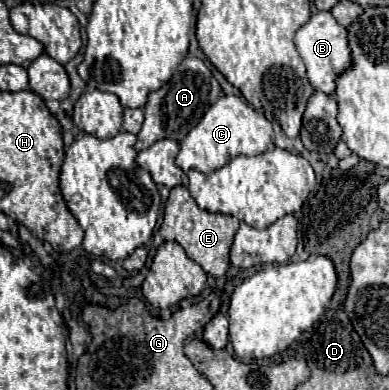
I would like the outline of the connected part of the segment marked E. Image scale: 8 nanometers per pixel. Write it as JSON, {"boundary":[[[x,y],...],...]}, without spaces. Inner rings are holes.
{"boundary":[[[177,185],[171,189],[171,195],[165,203],[165,217],[159,227],[159,233],[164,240],[177,241],[185,249],[185,253],[205,269],[205,273],[221,277],[229,269],[229,249],[239,225],[239,220],[231,215],[199,209],[189,189],[185,185]]]}

